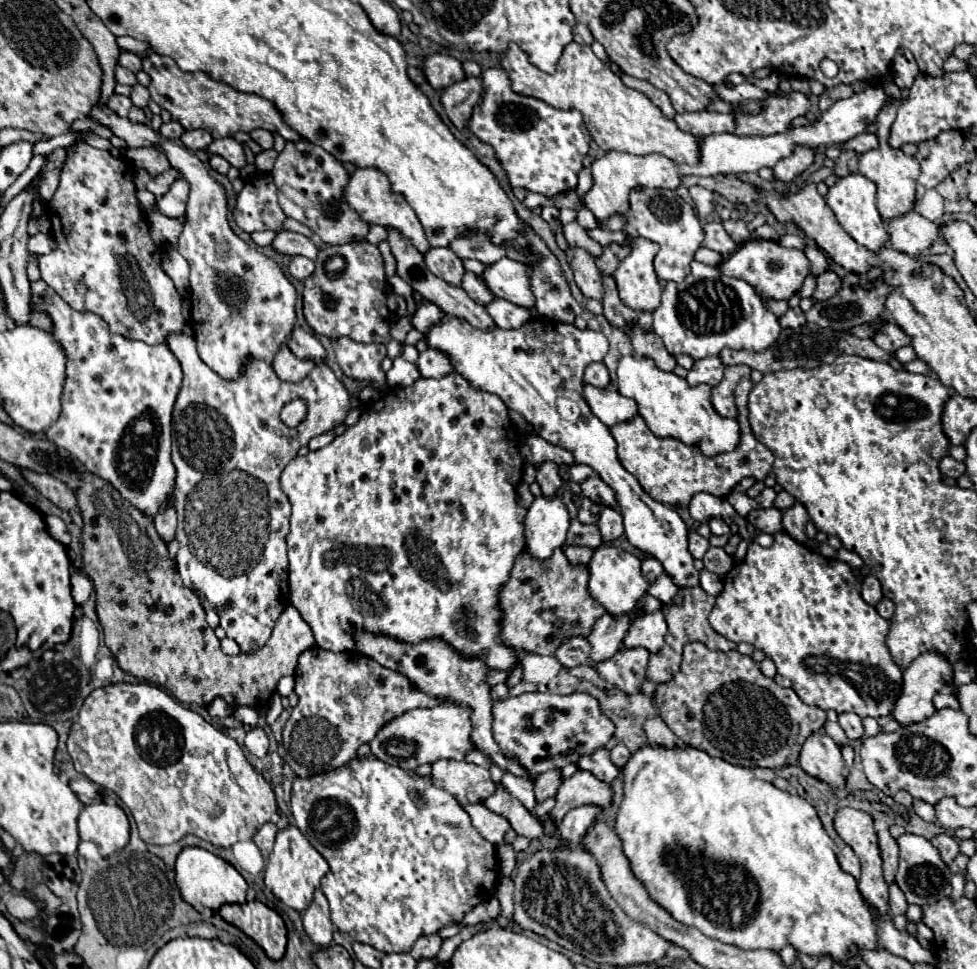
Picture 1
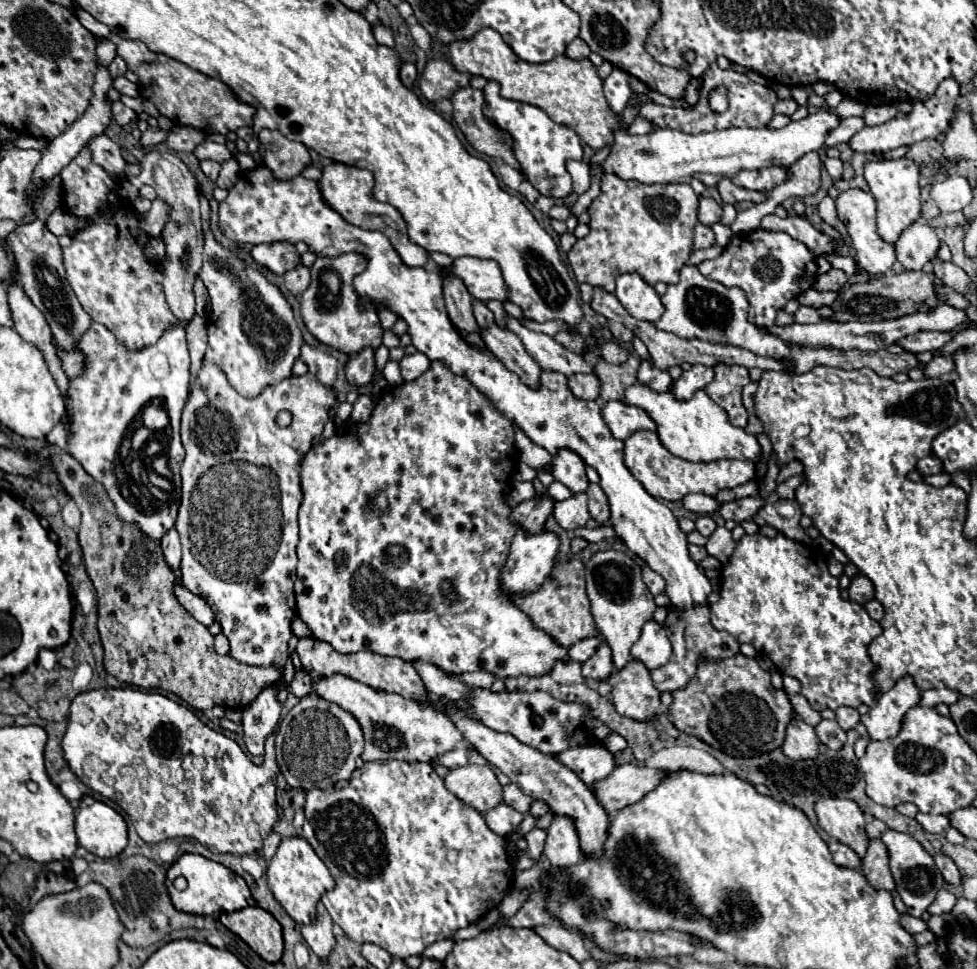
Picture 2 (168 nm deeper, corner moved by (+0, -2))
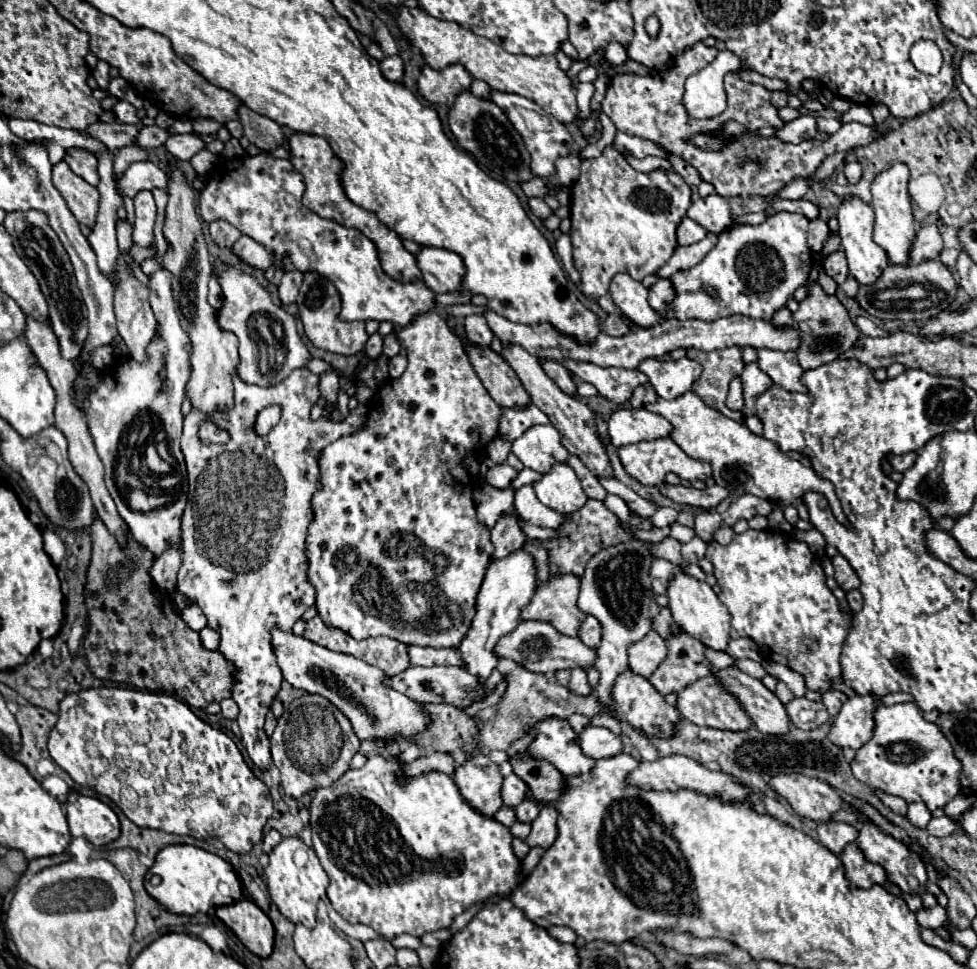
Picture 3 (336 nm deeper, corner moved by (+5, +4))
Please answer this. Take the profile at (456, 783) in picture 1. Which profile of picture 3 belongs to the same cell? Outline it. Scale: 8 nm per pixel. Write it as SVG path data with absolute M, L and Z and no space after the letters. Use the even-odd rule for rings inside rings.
M476 755L464 765L456 767L452 779L468 805L478 813L492 817L502 807L502 775L498 765L486 755Z

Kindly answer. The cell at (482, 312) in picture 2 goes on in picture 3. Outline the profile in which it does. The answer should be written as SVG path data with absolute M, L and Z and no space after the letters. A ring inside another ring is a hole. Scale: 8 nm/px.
M482 313L470 315L464 319L464 327L466 327L466 337L470 337L470 341L480 343L480 345L490 345L492 341L492 331L488 327L488 321Z

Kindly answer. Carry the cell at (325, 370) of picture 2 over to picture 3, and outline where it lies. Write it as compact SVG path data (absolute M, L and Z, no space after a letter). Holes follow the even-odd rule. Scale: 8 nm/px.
M326 371L326 373L320 375L320 393L322 393L322 397L326 397L326 401L330 401L330 403L326 405L326 413L324 413L324 417L328 415L330 407L336 405L338 387L340 387L340 383L338 383L338 375L336 375L334 371Z

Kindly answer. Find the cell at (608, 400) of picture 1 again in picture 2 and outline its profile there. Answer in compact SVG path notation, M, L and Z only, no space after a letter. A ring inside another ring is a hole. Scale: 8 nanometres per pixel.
M609 401L603 405L603 419L609 425L615 439L625 441L635 431L655 431L655 421L639 407L627 405L623 401Z

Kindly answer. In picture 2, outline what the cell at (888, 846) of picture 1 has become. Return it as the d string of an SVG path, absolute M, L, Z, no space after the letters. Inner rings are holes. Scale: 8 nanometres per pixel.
M871 839L865 857L861 859L859 871L863 873L863 877L867 879L867 883L871 883L871 887L875 889L887 889L893 891L895 889L895 881L889 869L889 855L887 855L887 847L883 845L881 839Z

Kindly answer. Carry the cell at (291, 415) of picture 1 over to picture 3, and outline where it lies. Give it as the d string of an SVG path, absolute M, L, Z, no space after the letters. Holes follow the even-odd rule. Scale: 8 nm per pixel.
M268 405L266 409L262 409L262 411L258 413L256 433L258 433L258 435L266 435L278 421L280 421L280 407L278 407L278 405Z

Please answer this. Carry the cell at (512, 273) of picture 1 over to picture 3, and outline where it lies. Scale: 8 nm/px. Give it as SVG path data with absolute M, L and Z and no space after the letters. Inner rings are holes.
M422 247L422 251L416 255L416 261L424 283L434 293L454 293L462 289L466 265L458 253L438 247Z

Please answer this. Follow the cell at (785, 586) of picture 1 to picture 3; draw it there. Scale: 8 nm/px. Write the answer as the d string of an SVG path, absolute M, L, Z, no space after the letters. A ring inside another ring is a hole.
M748 529L744 533L734 535L734 539L728 545L710 541L706 559L710 559L714 565L714 575L722 589L718 597L732 617L732 639L748 637L756 641L764 657L800 673L806 681L806 687L812 691L826 693L832 689L832 681L842 679L840 651L846 635L850 633L852 611L840 609L840 601L826 587L826 575L806 543L800 543L794 537L772 533L768 529Z

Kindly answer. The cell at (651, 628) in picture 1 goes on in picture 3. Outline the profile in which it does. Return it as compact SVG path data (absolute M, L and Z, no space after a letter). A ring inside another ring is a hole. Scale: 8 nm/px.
M650 631L640 641L628 647L628 657L630 657L630 669L634 673L642 677L650 677L650 673L654 673L654 669L666 657L664 639L656 631Z

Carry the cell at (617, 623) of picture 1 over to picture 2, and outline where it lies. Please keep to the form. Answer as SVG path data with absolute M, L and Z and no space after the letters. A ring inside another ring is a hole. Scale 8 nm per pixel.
M607 643L599 647L599 651L583 663L583 677L593 681L605 681L613 673L613 661L611 661L611 649Z

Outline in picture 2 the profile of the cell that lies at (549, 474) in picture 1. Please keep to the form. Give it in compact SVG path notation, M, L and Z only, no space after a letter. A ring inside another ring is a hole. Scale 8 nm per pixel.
M545 495L541 499L523 501L511 509L511 521L517 527L523 527L523 531L527 531L527 535L533 535L535 531L543 529L547 517L551 515L551 509L553 509L553 499L549 495Z

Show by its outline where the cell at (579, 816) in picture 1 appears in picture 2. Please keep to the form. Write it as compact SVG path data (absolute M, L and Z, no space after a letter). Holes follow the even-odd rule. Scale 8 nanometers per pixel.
M555 815L545 841L545 855L553 867L575 865L583 859L583 851L579 847L579 835L575 831L575 823L569 817Z

